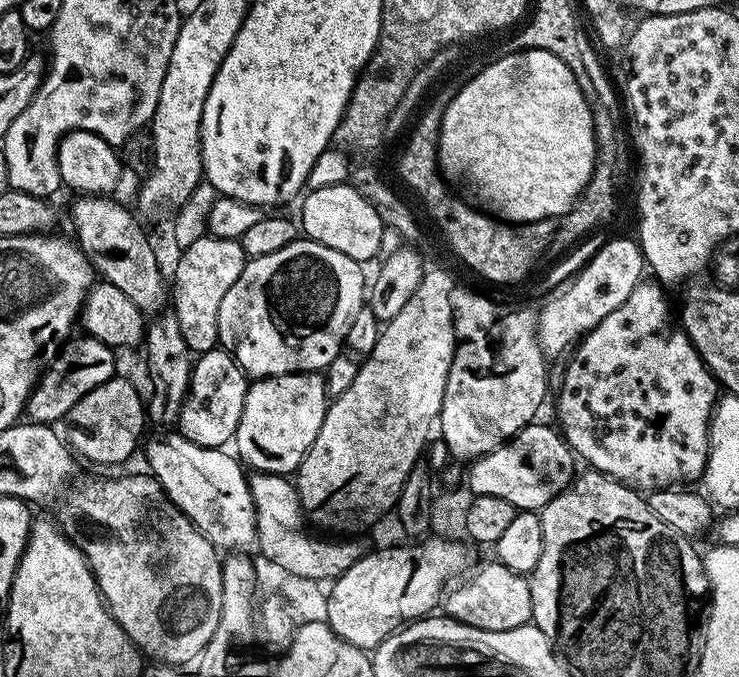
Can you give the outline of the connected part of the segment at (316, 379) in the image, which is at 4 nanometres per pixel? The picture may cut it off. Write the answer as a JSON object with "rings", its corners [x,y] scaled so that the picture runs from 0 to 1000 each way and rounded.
{"rings":[[[432,548],[342,560],[317,645],[323,678],[341,694],[399,699],[401,687],[409,682],[425,647],[430,647],[430,635],[436,635],[445,595],[444,569]]]}

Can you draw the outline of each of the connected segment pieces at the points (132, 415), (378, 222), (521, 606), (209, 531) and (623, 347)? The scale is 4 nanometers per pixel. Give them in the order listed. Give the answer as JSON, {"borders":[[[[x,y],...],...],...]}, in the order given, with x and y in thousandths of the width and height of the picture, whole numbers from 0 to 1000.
{"borders":[[[[153,558],[100,594],[91,612],[89,626],[97,631],[96,660],[110,675],[114,672],[130,685],[162,685],[176,678],[183,668],[185,672],[191,654],[189,637],[198,628],[198,598],[173,561]]],[[[467,269],[424,278],[410,295],[411,303],[406,307],[403,329],[415,353],[428,355],[436,363],[447,363],[447,369],[457,369],[457,375],[468,375],[468,381],[479,381],[488,387],[516,377],[514,359],[518,357],[522,344],[520,328],[502,298],[476,272]]],[[[667,830],[660,833],[635,863],[628,863],[612,882],[604,886],[605,908],[624,916],[627,922],[635,922],[652,931],[673,934],[674,931],[696,931],[701,925],[716,920],[720,914],[720,864],[705,846],[693,843],[683,833]]],[[[233,635],[223,650],[206,650],[200,657],[198,656],[194,657],[192,674],[195,668],[196,677],[200,678],[199,696],[211,705],[211,710],[222,719],[222,728],[271,778],[272,786],[288,804],[294,806],[302,806],[302,804],[330,806],[334,798],[342,796],[346,750],[341,744],[341,731],[336,722],[332,693],[327,690],[326,681],[313,666],[309,669],[309,665],[303,662],[268,659],[245,644],[238,635]]],[[[867,417],[853,434],[853,440],[847,440],[847,446],[842,446],[842,452],[831,458],[831,464],[820,464],[820,470],[815,470],[815,476],[809,476],[809,482],[804,482],[804,487],[798,487],[794,496],[778,510],[773,521],[774,533],[770,535],[769,545],[763,549],[763,563],[758,567],[758,586],[752,591],[752,609],[758,613],[756,637],[769,651],[769,660],[775,669],[783,678],[786,674],[796,684],[792,687],[862,724],[873,724],[871,721],[904,724],[919,716],[915,715],[919,709],[946,710],[951,705],[953,690],[958,681],[958,629],[972,601],[972,592],[976,589],[977,573],[962,544],[947,527],[947,518],[936,510],[931,492],[916,480],[916,486],[909,480],[909,461],[904,456],[903,440],[899,439],[900,427],[892,418],[881,418]]]]}

